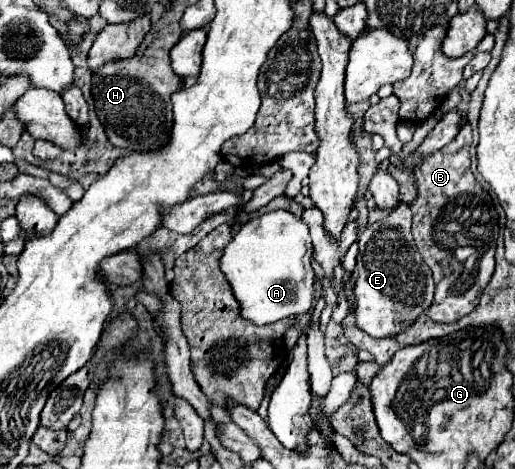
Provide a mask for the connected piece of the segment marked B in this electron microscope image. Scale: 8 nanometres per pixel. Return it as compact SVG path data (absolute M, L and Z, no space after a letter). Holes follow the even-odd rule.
M465 125L449 145L431 153L415 169L417 197L411 203L413 237L423 261L433 271L435 299L427 315L437 323L455 323L471 313L495 269L495 245L499 235L497 211L489 193L483 191L469 169L469 145L471 127ZM459 247L475 247L475 255L463 263L455 257Z

